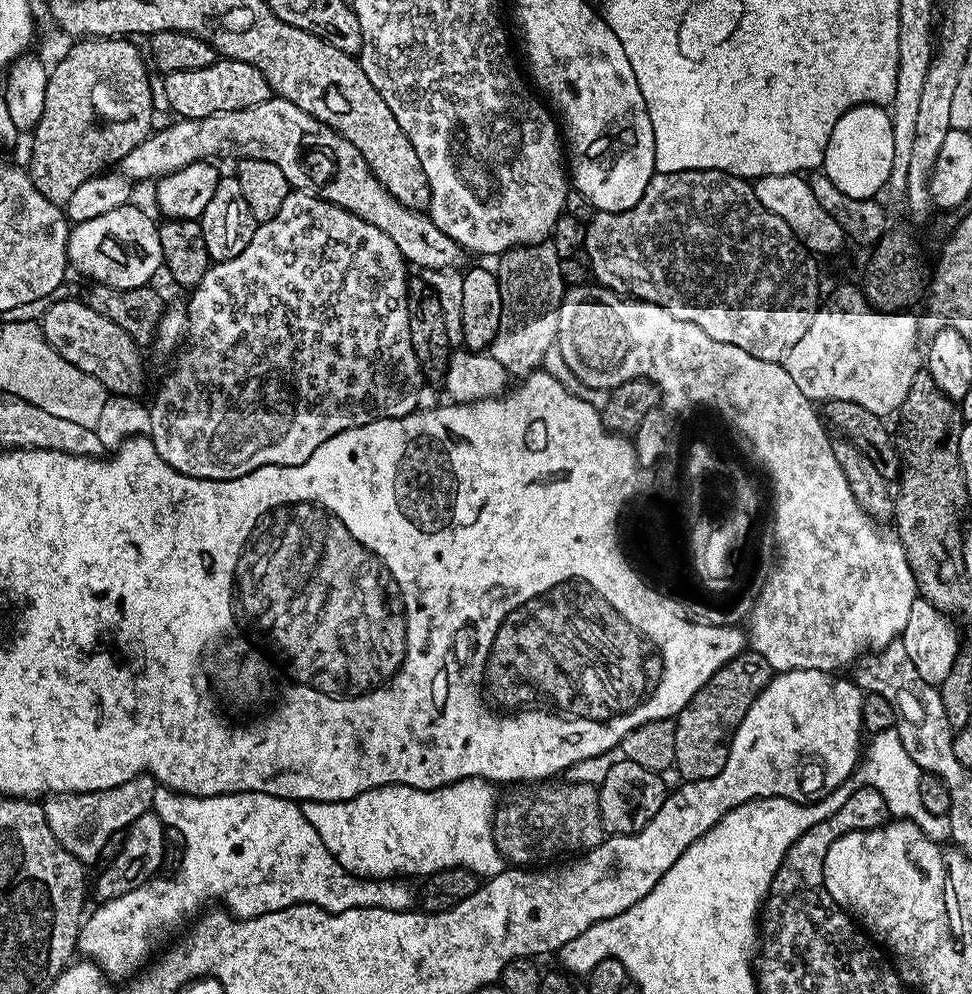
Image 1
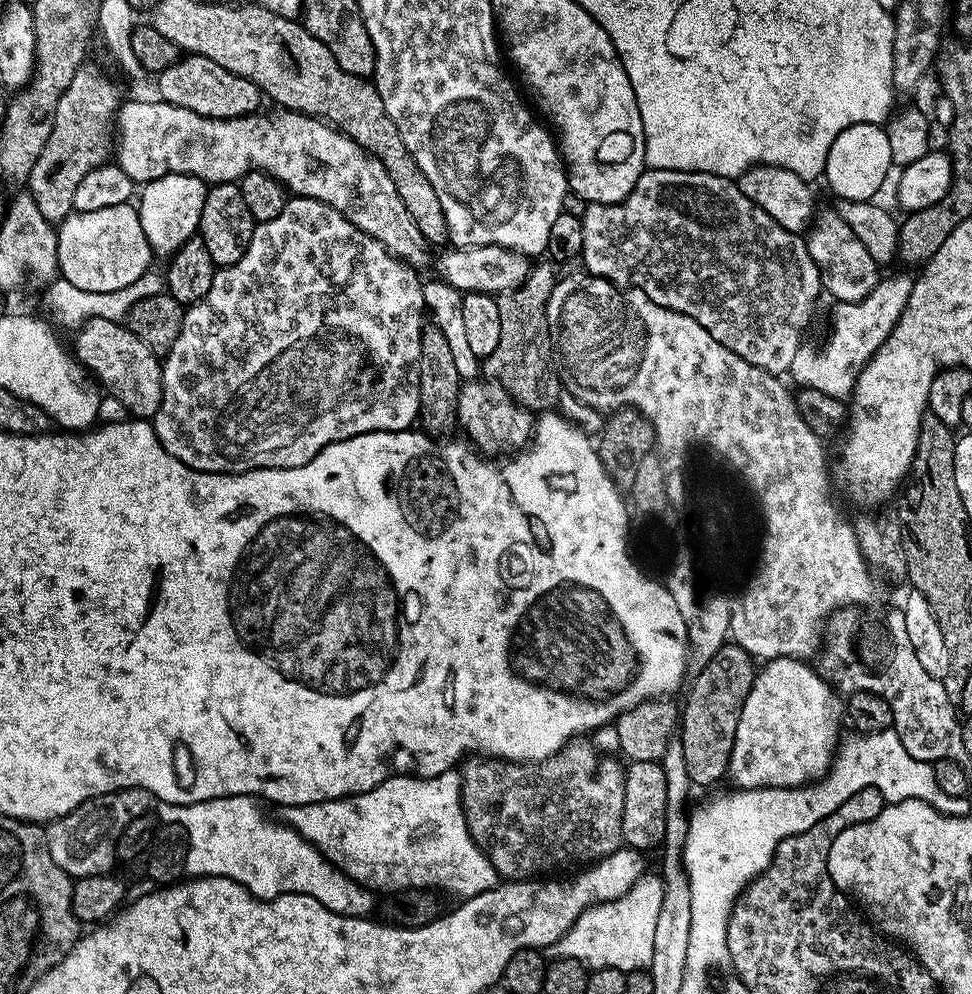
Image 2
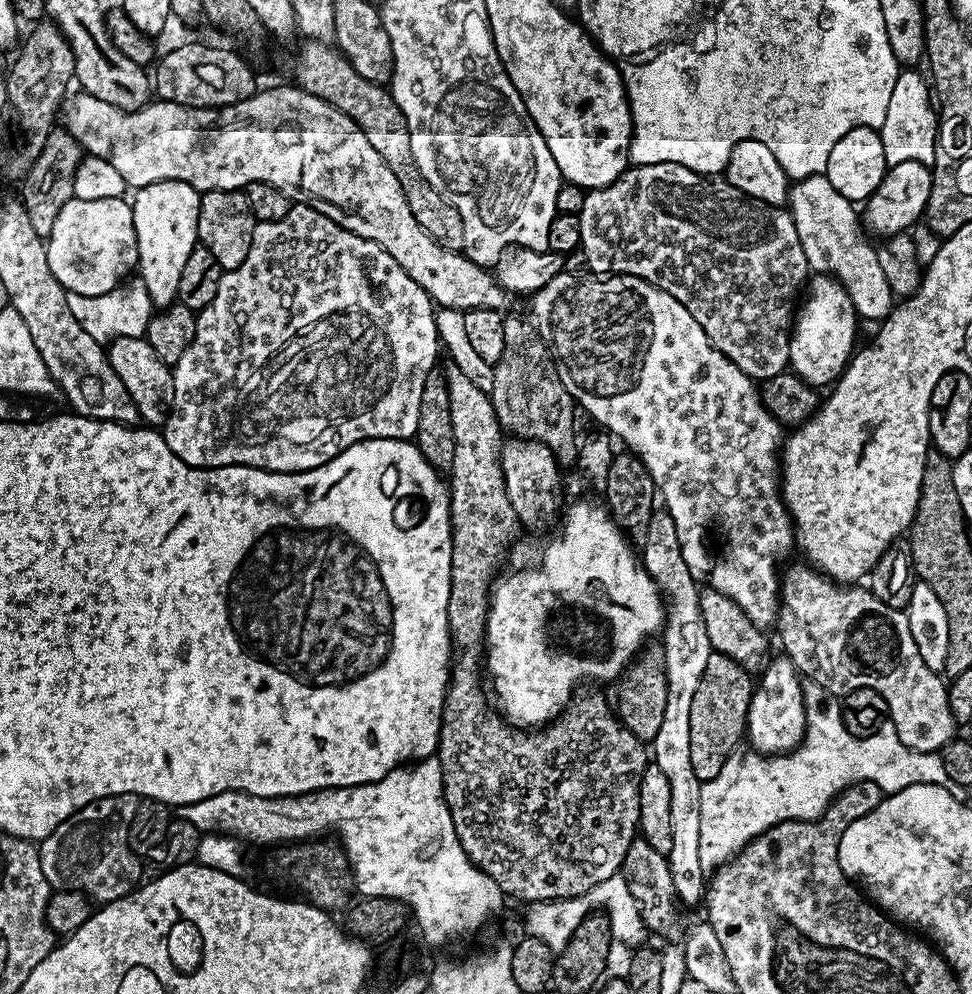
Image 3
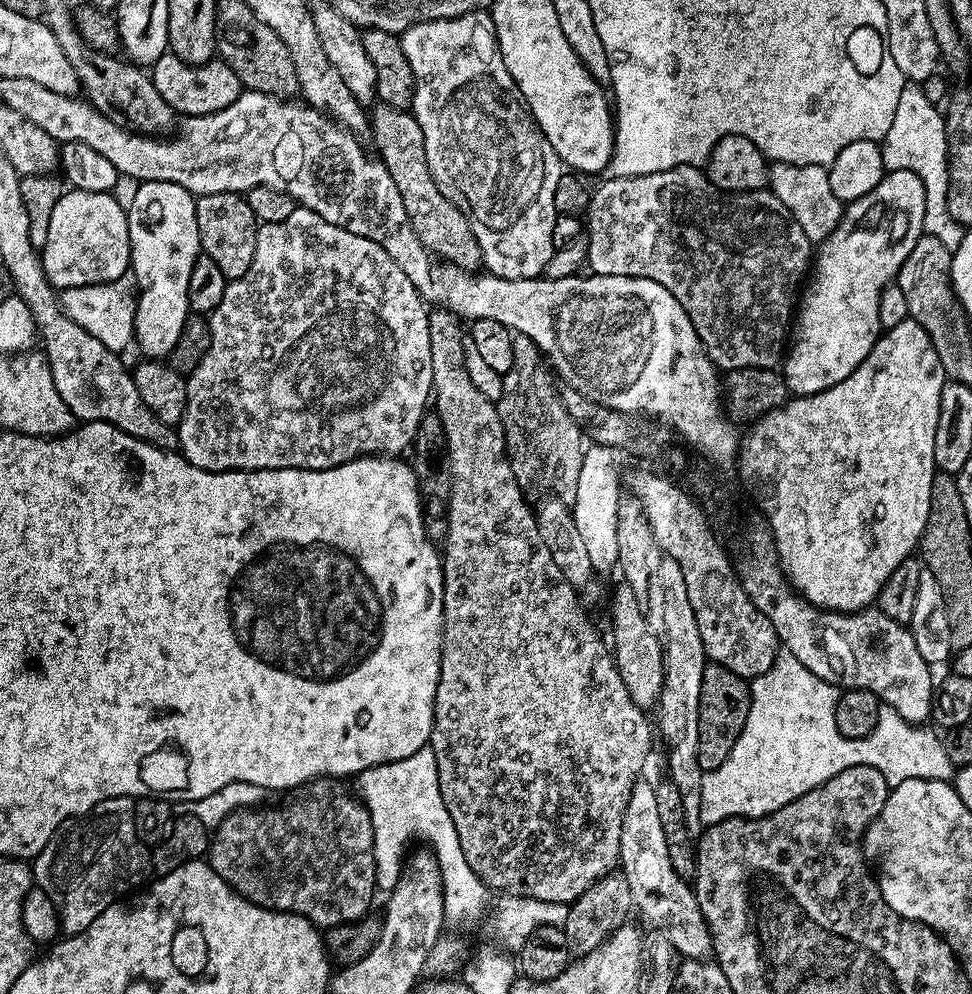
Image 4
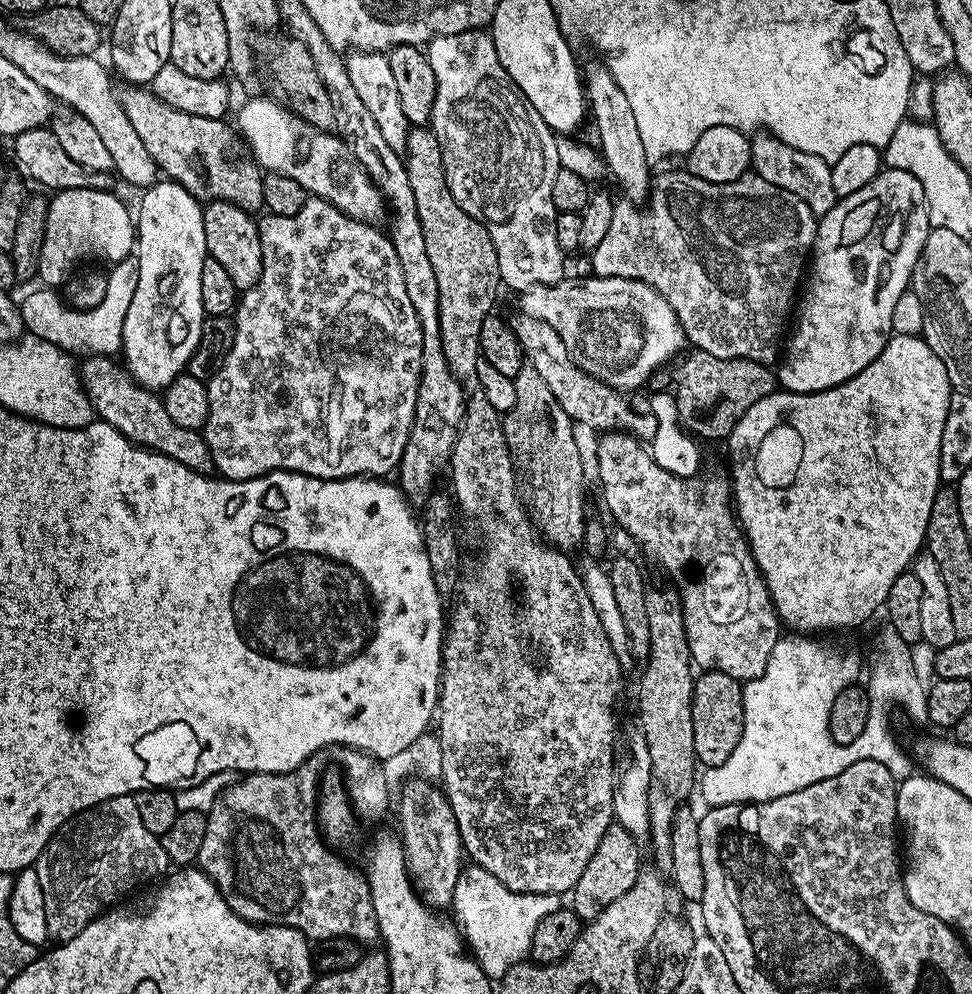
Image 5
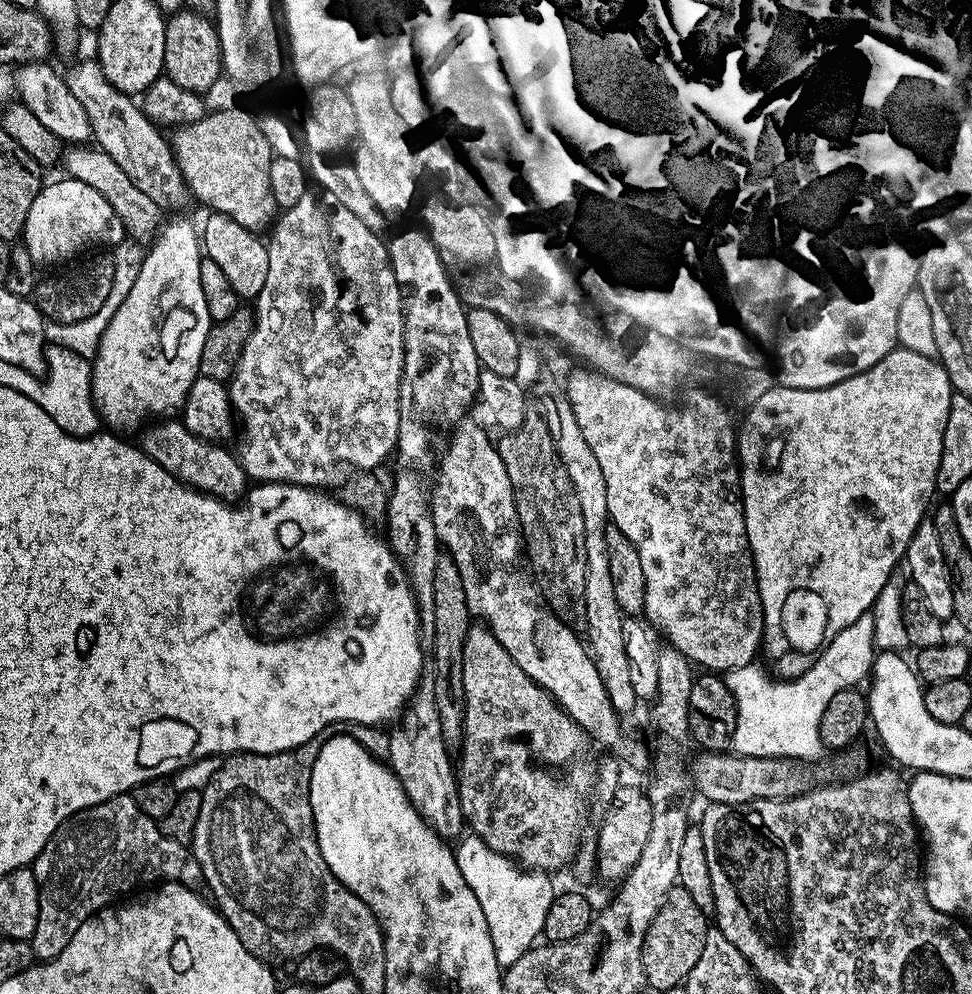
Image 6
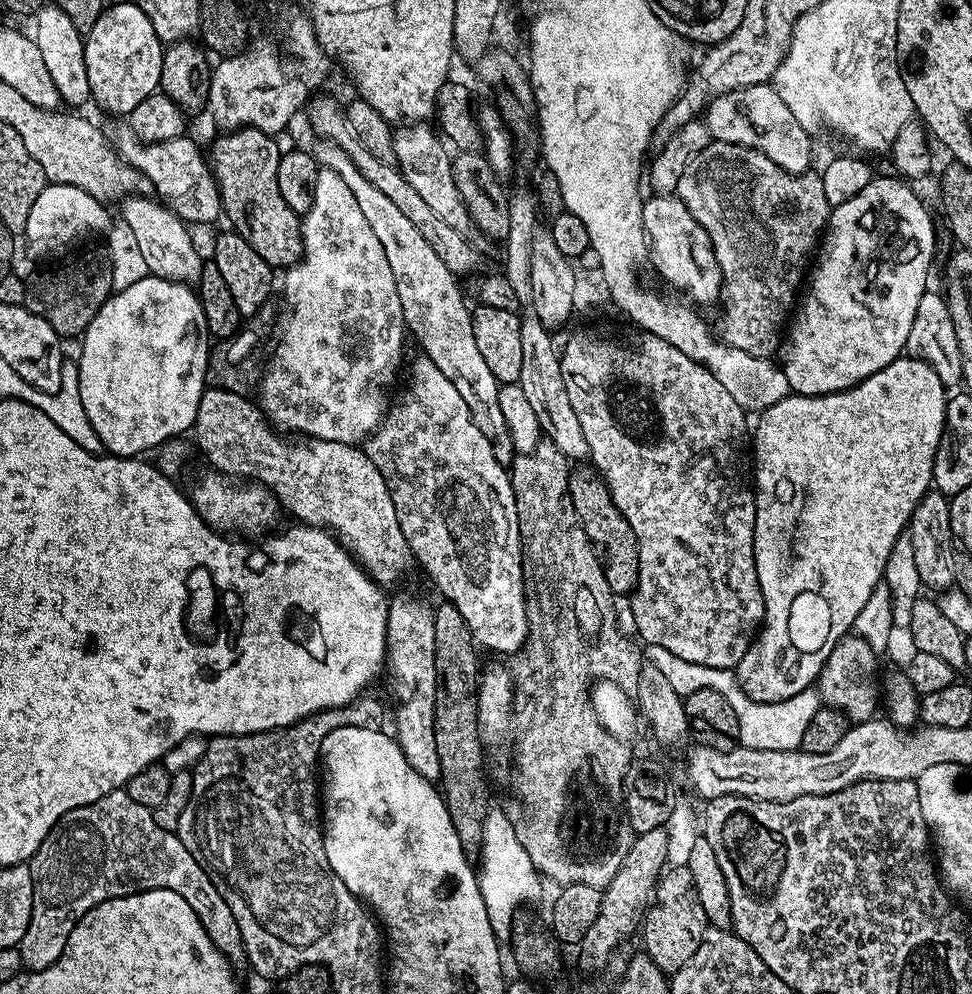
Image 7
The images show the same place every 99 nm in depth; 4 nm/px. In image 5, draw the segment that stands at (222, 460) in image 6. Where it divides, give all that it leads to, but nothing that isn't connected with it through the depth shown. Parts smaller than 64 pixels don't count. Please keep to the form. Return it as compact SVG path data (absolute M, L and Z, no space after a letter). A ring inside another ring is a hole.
M89 355L87 359L88 361L85 364L81 363L78 368L80 383L84 385L84 393L88 396L88 401L92 403L93 413L99 419L114 426L114 430L118 430L132 443L139 444L140 447L147 448L150 452L162 454L166 458L174 458L174 462L182 462L182 466L190 470L207 473L212 468L212 459L203 435L197 429L178 426L178 422L174 422L170 414L166 414L163 399L155 391L142 387L123 363L117 362L112 356Z

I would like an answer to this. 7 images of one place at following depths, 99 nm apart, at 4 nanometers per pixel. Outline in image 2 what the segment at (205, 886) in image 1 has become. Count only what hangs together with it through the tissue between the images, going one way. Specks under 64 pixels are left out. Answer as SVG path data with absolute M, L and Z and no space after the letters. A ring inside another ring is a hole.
M215 796L213 800L203 800L197 804L157 803L155 815L162 818L163 823L180 824L184 828L188 842L188 853L184 858L183 871L189 877L221 876L230 878L242 885L251 896L260 900L273 900L286 894L306 894L310 898L318 898L322 906L334 910L343 916L367 917L375 906L373 889L352 880L343 870L335 868L309 840L302 838L298 830L279 819L271 820L264 813L265 805L255 796Z

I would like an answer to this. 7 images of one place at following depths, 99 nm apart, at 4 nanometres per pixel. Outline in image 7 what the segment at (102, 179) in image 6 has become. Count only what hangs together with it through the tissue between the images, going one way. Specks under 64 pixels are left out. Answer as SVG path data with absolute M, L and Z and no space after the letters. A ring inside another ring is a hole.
M137 194L123 201L124 214L122 220L129 224L142 250L143 261L146 262L149 273L161 276L163 280L174 280L178 284L195 286L200 280L200 271L205 261L200 257L196 244L192 241L189 225L181 220L171 207L157 199L151 200L151 195Z

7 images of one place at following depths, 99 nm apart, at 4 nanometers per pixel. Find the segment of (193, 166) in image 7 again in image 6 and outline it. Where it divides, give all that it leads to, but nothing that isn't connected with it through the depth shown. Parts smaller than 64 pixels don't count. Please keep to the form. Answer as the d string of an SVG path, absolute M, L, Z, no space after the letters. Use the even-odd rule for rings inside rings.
M97 61L82 62L76 68L65 71L64 79L67 88L90 118L95 145L117 163L142 194L166 206L180 206L189 200L189 189L173 158L171 143L133 97L109 83Z

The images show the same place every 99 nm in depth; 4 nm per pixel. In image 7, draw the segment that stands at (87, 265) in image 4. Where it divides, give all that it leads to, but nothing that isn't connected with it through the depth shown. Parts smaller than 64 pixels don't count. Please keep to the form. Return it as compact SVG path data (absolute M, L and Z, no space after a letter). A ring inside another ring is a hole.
M45 183L42 194L38 194L34 207L30 209L30 219L22 234L22 244L24 240L29 254L36 260L63 257L69 249L76 246L71 244L76 244L87 236L96 236L99 232L107 233L112 228L114 217L104 208L107 208L105 201L95 200L86 194L86 190L78 190L78 186Z

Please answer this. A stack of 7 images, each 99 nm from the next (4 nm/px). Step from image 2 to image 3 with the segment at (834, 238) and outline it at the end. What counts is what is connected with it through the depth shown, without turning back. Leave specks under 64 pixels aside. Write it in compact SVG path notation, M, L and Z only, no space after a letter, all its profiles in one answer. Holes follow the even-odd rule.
M827 175L795 181L788 193L787 205L798 230L798 242L802 242L802 254L806 254L809 269L816 274L827 273L839 280L840 285L850 294L861 321L887 320L894 307L894 293L890 282L886 282L882 262L878 262L877 249L860 240L862 220L857 205L838 194L838 190L830 186Z

